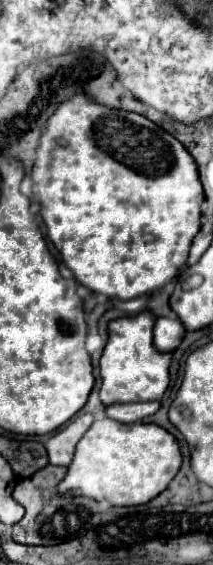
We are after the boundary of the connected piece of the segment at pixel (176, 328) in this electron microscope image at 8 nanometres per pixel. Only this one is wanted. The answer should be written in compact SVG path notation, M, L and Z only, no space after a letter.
M160 317L154 325L154 347L160 349L160 353L172 353L182 343L184 333L186 329L178 319Z

